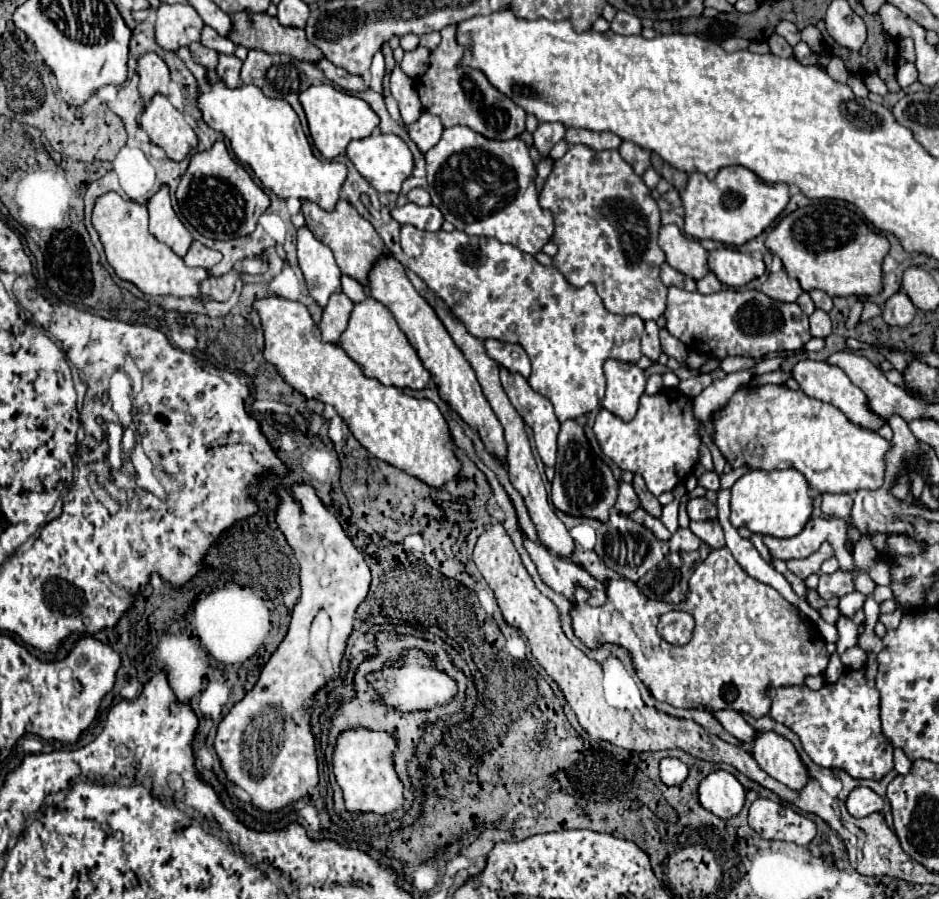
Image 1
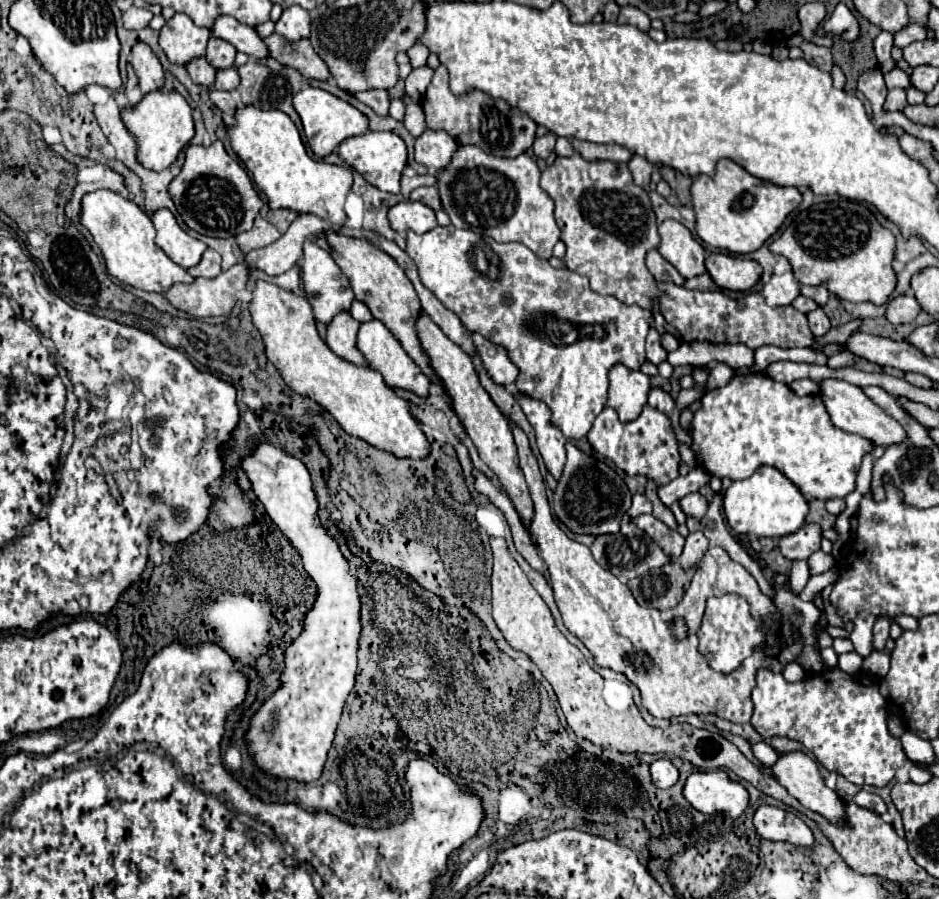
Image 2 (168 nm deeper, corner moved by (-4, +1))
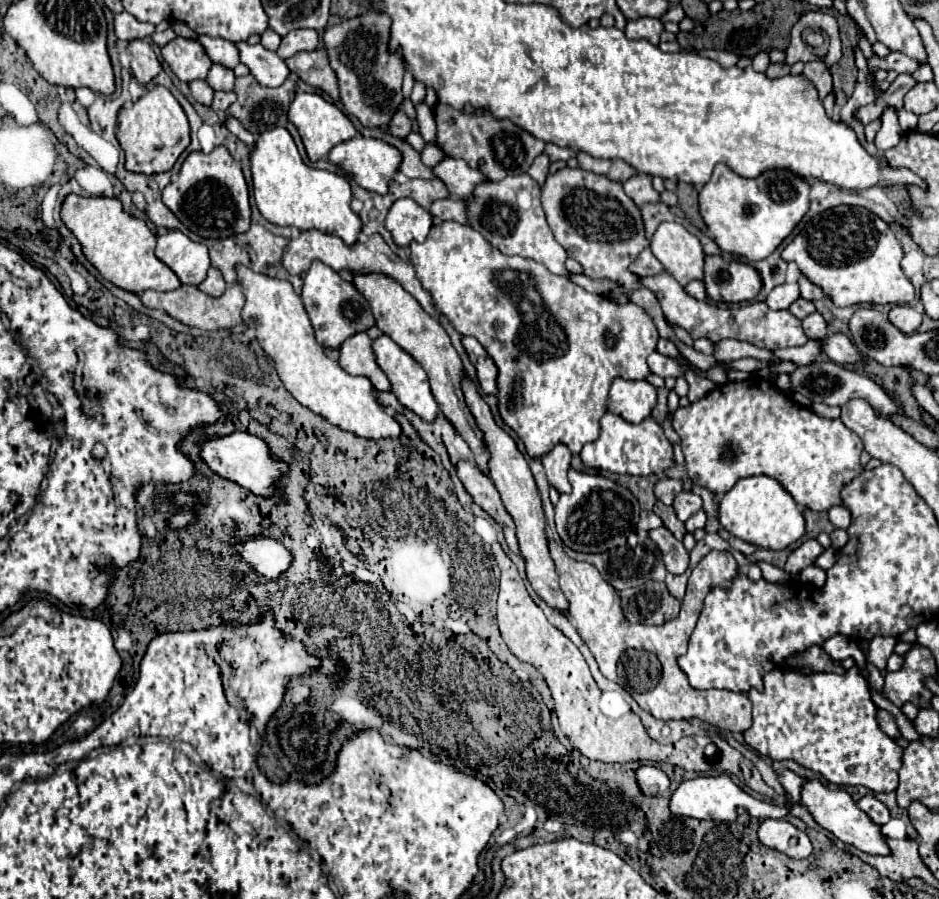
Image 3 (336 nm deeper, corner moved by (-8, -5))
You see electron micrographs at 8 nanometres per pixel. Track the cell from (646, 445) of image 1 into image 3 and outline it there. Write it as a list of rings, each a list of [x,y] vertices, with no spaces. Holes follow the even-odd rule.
[[[605,412],[601,418],[601,436],[595,442],[589,442],[581,450],[581,460],[589,468],[599,468],[615,474],[659,474],[673,466],[673,446],[663,434],[663,428],[653,420],[647,418],[641,424],[625,422],[621,416],[613,412]]]

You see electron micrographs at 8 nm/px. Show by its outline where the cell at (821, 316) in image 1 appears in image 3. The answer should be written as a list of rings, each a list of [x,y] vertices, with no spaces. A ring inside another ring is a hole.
[[[813,312],[813,314],[805,316],[801,320],[801,324],[803,324],[803,330],[805,330],[807,338],[811,338],[811,340],[827,336],[827,324],[825,324],[825,320],[823,320],[823,316],[819,312]]]

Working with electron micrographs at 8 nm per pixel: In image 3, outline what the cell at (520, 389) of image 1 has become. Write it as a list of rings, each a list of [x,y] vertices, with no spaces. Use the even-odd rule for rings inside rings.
[[[557,444],[549,454],[543,456],[543,468],[547,474],[549,484],[559,492],[559,494],[569,494],[571,484],[567,480],[567,472],[571,466],[571,452],[563,444]]]

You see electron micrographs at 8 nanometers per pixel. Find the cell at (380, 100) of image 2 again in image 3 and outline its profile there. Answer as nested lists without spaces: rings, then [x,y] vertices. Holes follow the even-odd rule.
[[[397,112],[393,118],[391,118],[391,134],[401,138],[401,140],[407,140],[411,132],[411,120],[405,116],[405,112]]]

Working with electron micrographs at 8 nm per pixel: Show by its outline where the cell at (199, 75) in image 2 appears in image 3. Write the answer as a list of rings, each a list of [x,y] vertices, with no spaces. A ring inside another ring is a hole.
[[[195,80],[195,82],[189,84],[189,88],[191,88],[193,98],[199,104],[203,104],[203,106],[209,106],[211,104],[211,100],[213,100],[213,88],[209,88],[209,84],[205,80]]]

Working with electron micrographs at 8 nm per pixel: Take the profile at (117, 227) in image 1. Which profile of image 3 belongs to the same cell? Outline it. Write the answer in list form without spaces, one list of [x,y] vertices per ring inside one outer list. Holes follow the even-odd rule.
[[[69,194],[61,206],[61,220],[79,240],[85,258],[99,270],[99,274],[113,282],[115,286],[141,294],[143,290],[175,290],[181,286],[171,268],[167,268],[153,252],[155,252],[155,234],[149,226],[123,212],[123,206],[117,198],[85,198],[77,194]]]

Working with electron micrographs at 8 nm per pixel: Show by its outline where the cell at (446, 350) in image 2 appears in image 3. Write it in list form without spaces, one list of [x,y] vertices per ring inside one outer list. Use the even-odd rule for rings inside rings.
[[[469,378],[463,380],[463,394],[465,394],[465,402],[471,410],[471,414],[475,416],[479,430],[485,436],[485,444],[491,452],[491,460],[489,460],[489,476],[495,484],[495,488],[501,494],[503,506],[505,510],[511,514],[513,522],[515,522],[515,530],[517,530],[517,540],[519,540],[519,552],[525,558],[525,572],[527,572],[527,580],[531,584],[531,588],[537,592],[537,596],[547,602],[547,606],[551,606],[553,610],[559,610],[563,614],[567,614],[569,602],[565,598],[565,594],[559,588],[559,580],[557,580],[557,572],[555,572],[555,564],[553,558],[549,556],[549,546],[547,546],[547,534],[545,534],[545,512],[541,508],[541,498],[537,494],[537,486],[533,480],[533,474],[529,470],[529,464],[525,462],[523,454],[517,450],[515,440],[503,432],[493,416],[489,406],[483,402],[483,398],[477,394],[473,382]]]

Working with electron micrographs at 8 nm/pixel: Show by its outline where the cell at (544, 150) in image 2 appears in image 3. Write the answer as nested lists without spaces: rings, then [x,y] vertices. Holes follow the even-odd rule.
[[[541,154],[541,156],[535,158],[535,162],[533,162],[533,166],[529,168],[527,174],[533,176],[533,180],[535,180],[539,186],[543,186],[545,178],[547,178],[547,172],[549,172],[549,158],[547,158],[547,154]]]

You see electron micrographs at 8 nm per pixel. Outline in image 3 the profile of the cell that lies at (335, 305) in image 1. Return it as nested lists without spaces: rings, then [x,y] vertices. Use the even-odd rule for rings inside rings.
[[[355,334],[339,348],[339,364],[349,374],[365,376],[371,380],[373,388],[379,392],[389,392],[389,378],[375,362],[375,352],[371,348],[373,340],[367,334]]]

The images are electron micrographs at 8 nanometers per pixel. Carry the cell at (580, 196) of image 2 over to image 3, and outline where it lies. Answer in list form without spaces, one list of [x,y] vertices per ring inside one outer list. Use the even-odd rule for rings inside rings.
[[[563,168],[545,180],[541,206],[555,240],[583,266],[585,276],[615,280],[619,288],[613,290],[611,296],[641,288],[639,278],[629,272],[629,264],[649,246],[649,240],[645,238],[639,208],[623,192],[619,182],[581,168]]]

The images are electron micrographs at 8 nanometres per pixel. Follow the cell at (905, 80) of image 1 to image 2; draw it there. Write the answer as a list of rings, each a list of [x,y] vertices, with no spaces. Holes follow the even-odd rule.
[[[893,88],[889,90],[887,102],[885,102],[885,110],[903,110],[907,106],[907,94],[903,88]]]

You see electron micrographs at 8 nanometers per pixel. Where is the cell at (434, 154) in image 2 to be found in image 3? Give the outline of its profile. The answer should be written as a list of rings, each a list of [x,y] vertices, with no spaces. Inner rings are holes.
[[[445,158],[433,168],[433,172],[445,182],[449,192],[461,200],[469,200],[469,192],[473,192],[473,188],[481,184],[481,180],[485,180],[481,172],[469,168],[463,160],[455,158]]]

